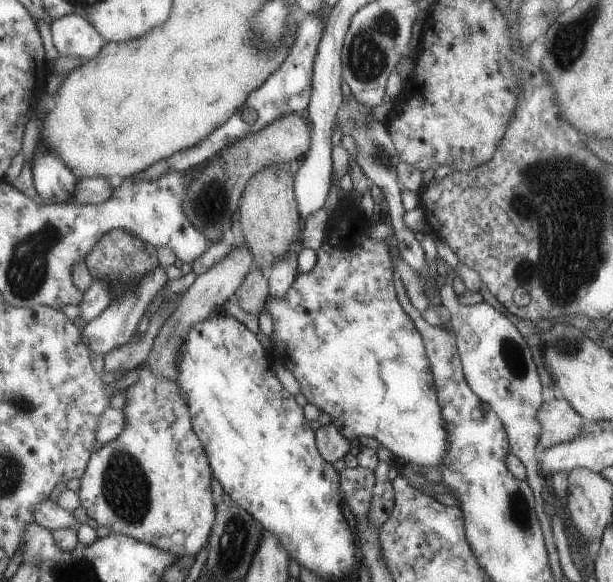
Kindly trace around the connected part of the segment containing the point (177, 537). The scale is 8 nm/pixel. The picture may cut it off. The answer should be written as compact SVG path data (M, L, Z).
M143 363L135 371L138 381L126 389L121 409L124 417L128 417L126 425L114 439L102 444L90 455L76 492L79 503L88 518L100 527L107 527L109 533L126 535L140 543L162 548L162 551L168 551L177 558L191 556L195 559L208 540L212 519L216 518L210 495L210 467L200 441L192 432L189 407L182 401L175 381L154 375Z

